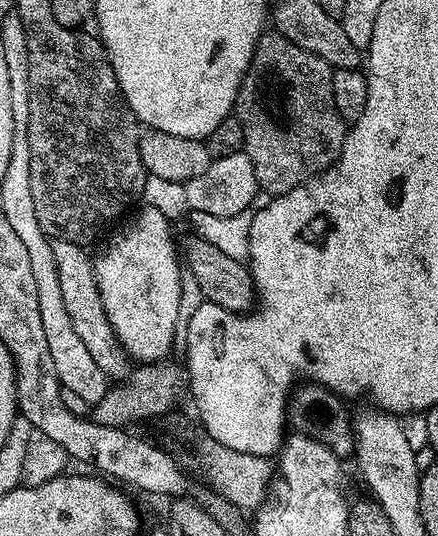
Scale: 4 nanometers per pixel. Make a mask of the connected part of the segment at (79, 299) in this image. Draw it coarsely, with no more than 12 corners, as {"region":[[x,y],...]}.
{"region":[[53,240],[64,309],[107,380],[132,367],[100,301],[94,259]]}

